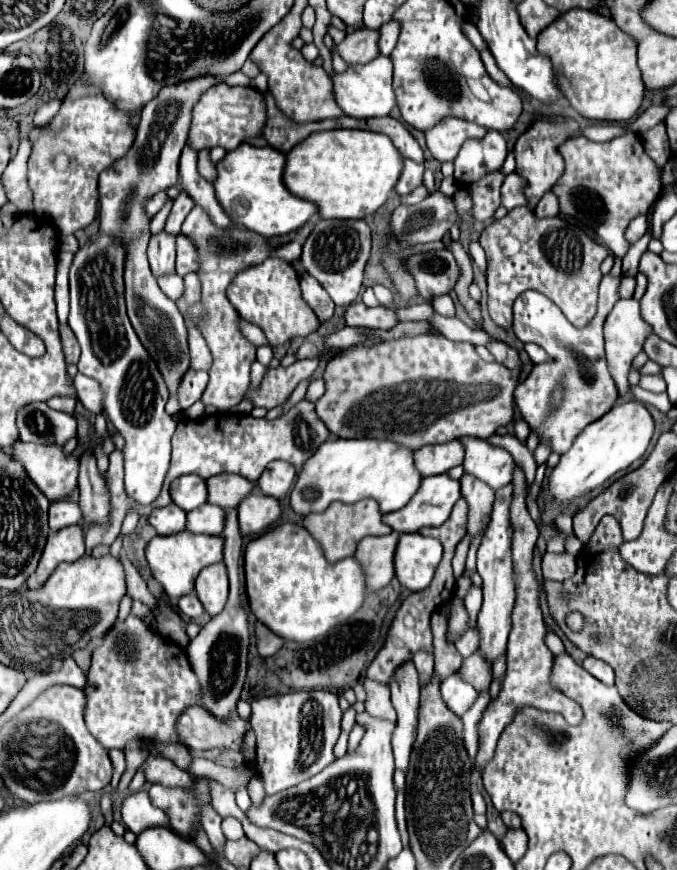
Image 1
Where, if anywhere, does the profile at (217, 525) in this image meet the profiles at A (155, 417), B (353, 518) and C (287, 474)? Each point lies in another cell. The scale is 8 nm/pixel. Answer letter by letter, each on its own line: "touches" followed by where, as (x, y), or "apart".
A: apart
B: apart
C: apart

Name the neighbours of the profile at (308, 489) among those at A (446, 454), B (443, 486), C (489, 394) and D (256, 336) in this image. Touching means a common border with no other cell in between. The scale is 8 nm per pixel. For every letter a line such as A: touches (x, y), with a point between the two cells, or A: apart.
A: touches (415, 465)
B: touches (409, 499)
C: touches (377, 438)
D: apart

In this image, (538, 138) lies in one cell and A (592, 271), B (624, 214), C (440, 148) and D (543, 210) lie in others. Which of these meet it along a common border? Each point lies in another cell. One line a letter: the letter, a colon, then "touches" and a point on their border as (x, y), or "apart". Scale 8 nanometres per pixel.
A: touches (528, 209)
B: touches (562, 157)
C: apart
D: touches (541, 198)

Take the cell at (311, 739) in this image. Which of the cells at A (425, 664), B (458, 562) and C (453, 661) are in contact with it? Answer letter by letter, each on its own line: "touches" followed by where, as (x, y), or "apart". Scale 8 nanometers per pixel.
A: apart
B: apart
C: apart

